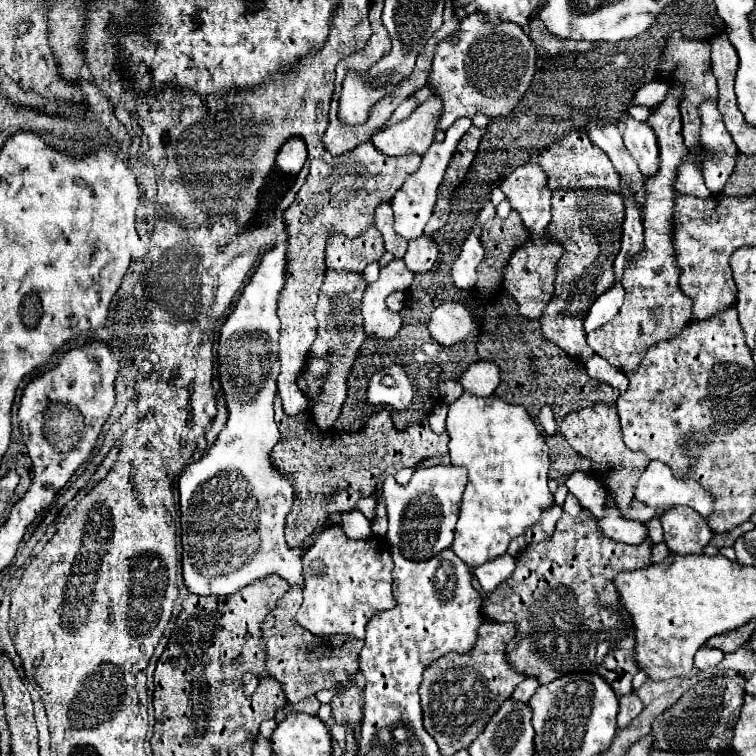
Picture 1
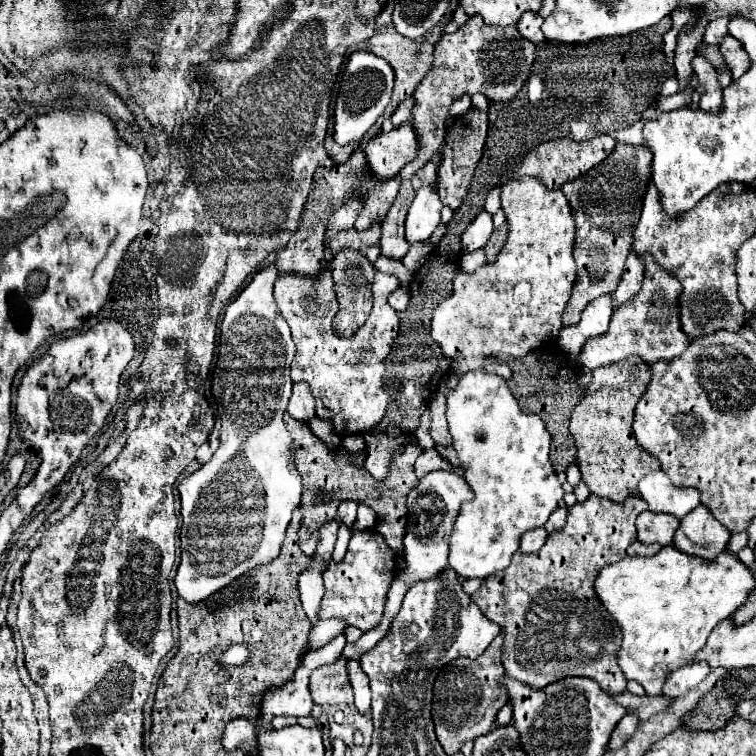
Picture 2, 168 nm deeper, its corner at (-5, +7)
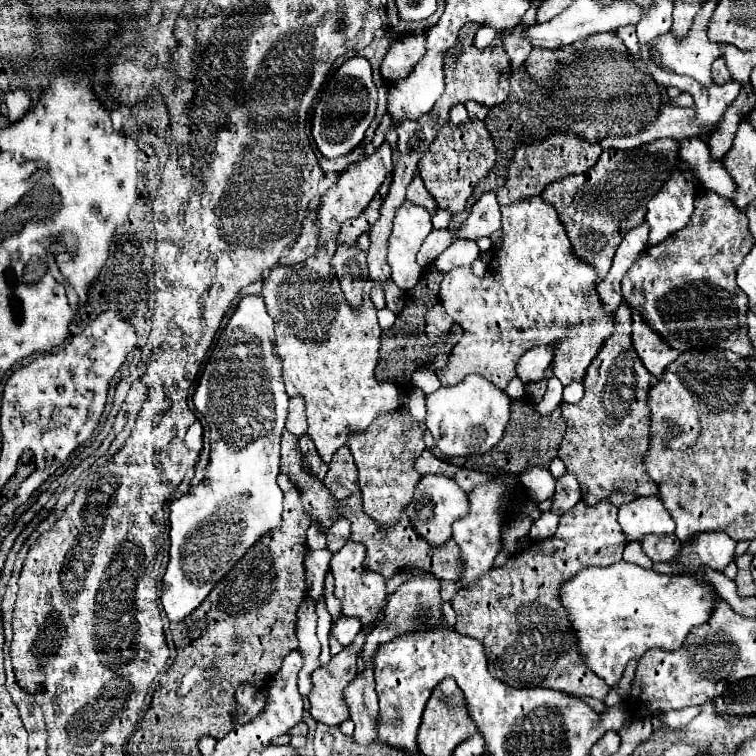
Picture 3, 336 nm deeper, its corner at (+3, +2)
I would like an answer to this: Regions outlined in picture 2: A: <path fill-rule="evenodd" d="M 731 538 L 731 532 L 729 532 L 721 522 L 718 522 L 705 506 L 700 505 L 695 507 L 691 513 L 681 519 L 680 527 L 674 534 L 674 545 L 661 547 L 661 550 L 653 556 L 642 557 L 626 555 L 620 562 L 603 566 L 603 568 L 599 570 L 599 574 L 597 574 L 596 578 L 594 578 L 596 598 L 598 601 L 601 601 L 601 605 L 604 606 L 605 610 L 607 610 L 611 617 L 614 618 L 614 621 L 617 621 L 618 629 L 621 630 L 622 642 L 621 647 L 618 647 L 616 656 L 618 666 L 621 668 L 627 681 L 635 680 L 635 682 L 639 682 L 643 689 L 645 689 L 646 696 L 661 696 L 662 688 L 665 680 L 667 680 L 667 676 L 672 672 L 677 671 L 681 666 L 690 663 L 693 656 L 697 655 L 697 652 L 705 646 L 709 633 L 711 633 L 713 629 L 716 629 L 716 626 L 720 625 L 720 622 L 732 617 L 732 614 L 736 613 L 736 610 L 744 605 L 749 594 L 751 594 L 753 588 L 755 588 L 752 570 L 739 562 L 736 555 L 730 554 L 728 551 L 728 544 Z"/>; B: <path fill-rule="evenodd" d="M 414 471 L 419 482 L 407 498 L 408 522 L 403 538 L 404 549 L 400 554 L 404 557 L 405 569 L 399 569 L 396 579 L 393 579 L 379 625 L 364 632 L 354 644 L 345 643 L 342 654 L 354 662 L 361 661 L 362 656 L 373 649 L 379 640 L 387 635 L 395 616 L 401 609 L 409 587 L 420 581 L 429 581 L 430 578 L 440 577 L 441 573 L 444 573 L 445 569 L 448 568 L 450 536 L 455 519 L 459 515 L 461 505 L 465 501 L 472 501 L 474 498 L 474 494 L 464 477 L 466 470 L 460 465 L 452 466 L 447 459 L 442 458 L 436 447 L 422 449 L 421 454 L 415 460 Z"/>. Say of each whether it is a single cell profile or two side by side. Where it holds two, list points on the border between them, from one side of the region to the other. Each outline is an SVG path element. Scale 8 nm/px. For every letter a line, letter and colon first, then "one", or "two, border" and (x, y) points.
A: two, border (674, 545), (680, 552), (707, 560), (727, 551)
B: two, border (463, 476), (447, 469), (434, 469), (419, 479)

